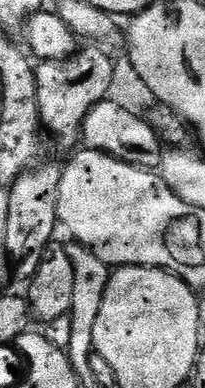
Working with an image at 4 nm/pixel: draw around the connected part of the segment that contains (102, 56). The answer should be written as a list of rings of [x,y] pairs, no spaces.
[[[86,45],[75,50],[67,59],[43,59],[37,64],[34,76],[38,92],[36,101],[40,109],[43,128],[50,131],[66,147],[77,148],[80,143],[84,117],[98,103],[107,102],[110,86],[114,83],[114,63],[105,46]]]

